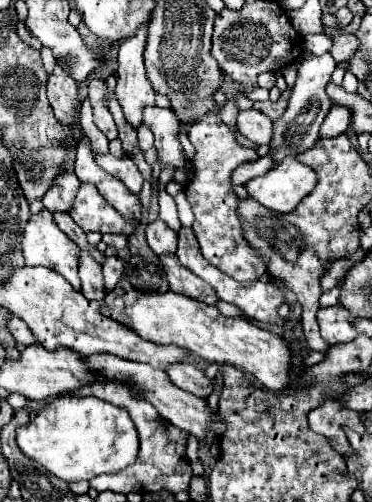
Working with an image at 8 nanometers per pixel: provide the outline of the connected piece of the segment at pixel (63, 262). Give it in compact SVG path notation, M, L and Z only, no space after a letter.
M51 211L31 213L23 231L23 257L27 265L45 265L61 273L73 287L81 287L77 275L79 247L53 223Z

